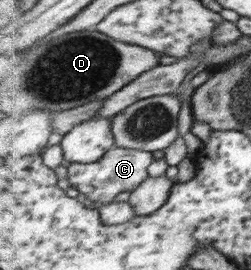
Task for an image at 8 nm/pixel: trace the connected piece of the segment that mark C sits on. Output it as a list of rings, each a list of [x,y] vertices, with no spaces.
[[[116,147],[103,156],[99,162],[91,164],[71,163],[67,178],[72,186],[88,197],[90,204],[109,204],[123,192],[137,190],[150,177],[151,165],[155,156],[147,150]]]

